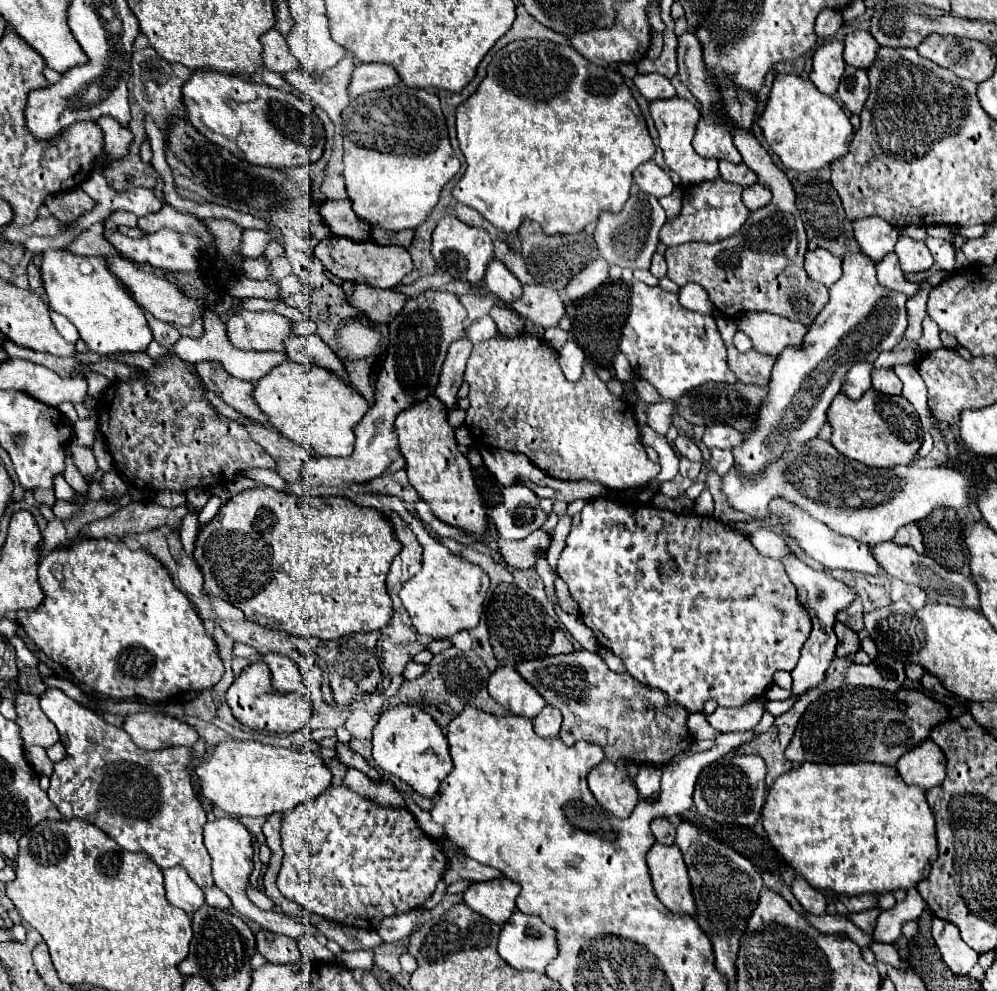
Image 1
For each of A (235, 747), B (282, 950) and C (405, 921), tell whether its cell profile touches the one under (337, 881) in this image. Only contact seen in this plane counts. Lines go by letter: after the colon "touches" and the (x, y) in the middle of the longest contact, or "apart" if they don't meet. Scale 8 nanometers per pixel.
A: touches (305, 800)
B: apart
C: touches (394, 914)

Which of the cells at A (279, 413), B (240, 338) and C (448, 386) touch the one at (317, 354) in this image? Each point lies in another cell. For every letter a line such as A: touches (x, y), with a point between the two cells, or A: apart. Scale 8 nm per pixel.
A: touches (321, 367)
B: touches (284, 341)
C: apart

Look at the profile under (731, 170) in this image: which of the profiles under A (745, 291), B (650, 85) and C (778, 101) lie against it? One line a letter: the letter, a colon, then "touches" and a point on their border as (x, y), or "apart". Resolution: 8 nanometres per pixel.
A: touches (750, 169)
B: apart
C: apart

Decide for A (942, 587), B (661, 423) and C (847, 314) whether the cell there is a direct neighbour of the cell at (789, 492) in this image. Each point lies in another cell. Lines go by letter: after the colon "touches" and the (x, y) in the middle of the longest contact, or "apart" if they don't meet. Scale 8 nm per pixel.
A: touches (880, 542)
B: apart
C: touches (774, 459)

